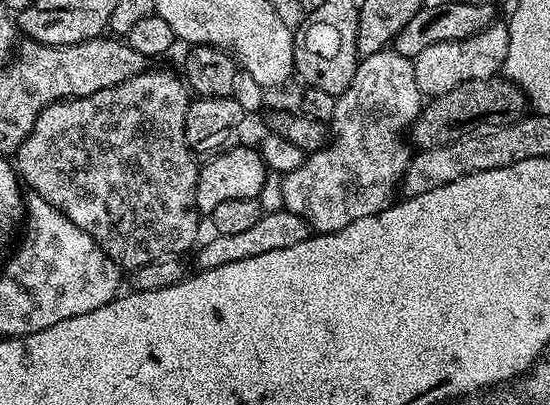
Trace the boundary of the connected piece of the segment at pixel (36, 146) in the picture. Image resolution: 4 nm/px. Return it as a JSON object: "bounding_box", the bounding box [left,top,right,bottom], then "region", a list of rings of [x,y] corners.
{"bounding_box":[16,67,200,271],"region":[[[150,67],[135,77],[129,77],[127,81],[116,87],[96,91],[96,95],[71,97],[68,101],[53,101],[47,109],[40,111],[32,131],[18,148],[16,172],[27,186],[30,184],[29,188],[33,192],[39,193],[45,201],[52,203],[52,207],[56,207],[65,217],[72,219],[72,223],[76,223],[76,227],[80,227],[80,231],[88,231],[88,235],[92,235],[92,239],[96,239],[96,243],[100,243],[104,252],[123,270],[133,271],[153,261],[177,258],[182,255],[178,253],[186,253],[190,248],[192,248],[191,250],[195,248],[194,240],[198,237],[198,220],[200,220],[200,214],[196,207],[196,183],[200,165],[199,162],[194,162],[197,161],[196,155],[188,147],[184,135],[186,116],[191,100],[191,90],[179,74],[177,77],[176,74],[169,73],[166,69]]]}

